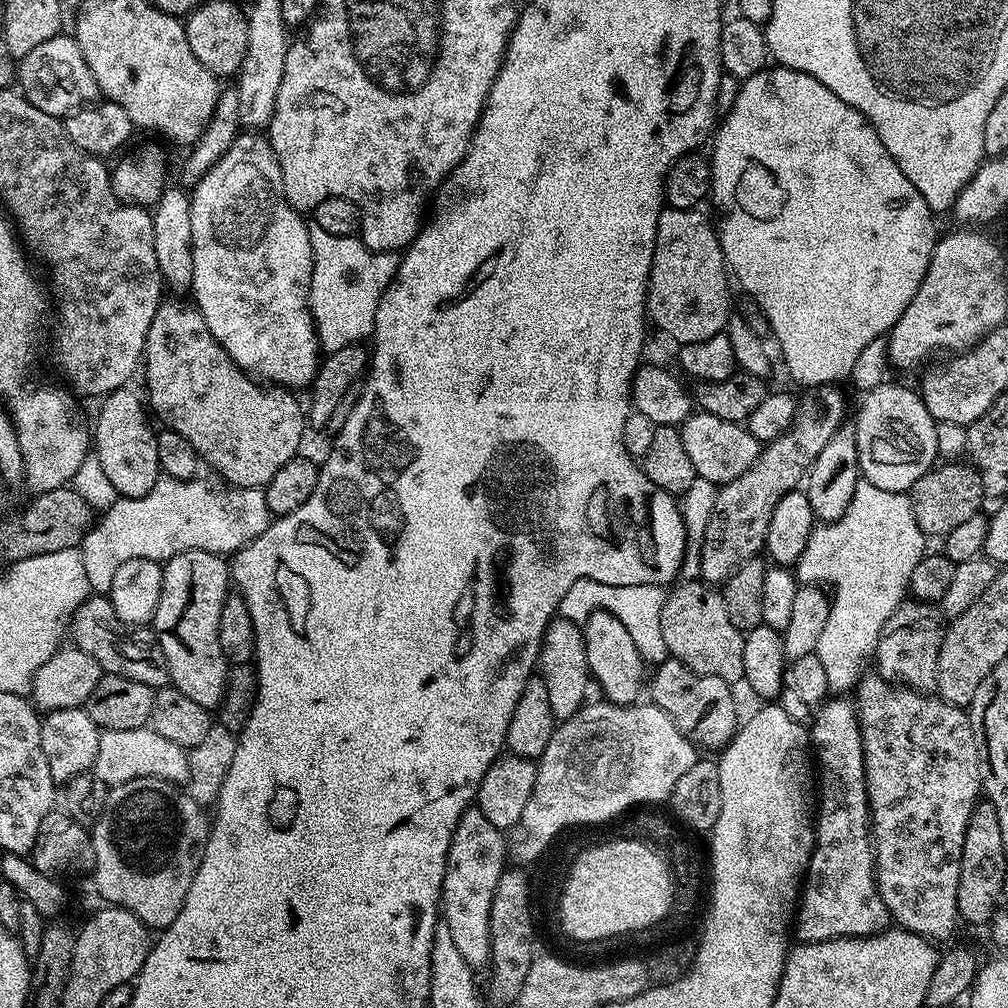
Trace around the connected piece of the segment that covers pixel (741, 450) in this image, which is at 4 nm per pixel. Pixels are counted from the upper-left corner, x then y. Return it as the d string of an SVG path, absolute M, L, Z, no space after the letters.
M703 410L693 411L679 425L682 446L693 464L697 477L705 479L717 486L728 484L734 478L746 474L750 466L760 456L761 441L750 434L743 423L735 424L722 418L714 418L714 414Z

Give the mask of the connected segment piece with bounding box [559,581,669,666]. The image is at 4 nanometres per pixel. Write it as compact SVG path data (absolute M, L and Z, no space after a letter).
M580 581L575 583L567 596L560 603L559 615L575 624L583 625L590 614L604 611L614 614L622 626L630 633L630 638L637 647L639 656L647 665L655 666L669 659L668 647L662 638L661 618L662 608L668 598L669 591L658 584L646 586L624 586L615 590L608 590L604 584L596 581Z

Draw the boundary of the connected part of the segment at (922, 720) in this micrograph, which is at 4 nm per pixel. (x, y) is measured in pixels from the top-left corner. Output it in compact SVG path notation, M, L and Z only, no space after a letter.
M879 674L865 675L859 681L854 692L854 703L860 717L860 733L864 747L864 769L868 783L868 811L872 818L872 850L876 853L876 885L882 894L882 902L886 902L889 917L899 927L933 942L948 940L951 938L956 924L958 925L956 915L958 878L960 877L960 863L962 862L966 830L970 826L972 812L976 809L982 796L982 781L980 779L982 753L980 747L976 745L976 733L972 731L969 713L963 707L948 704L936 694L925 694L917 692L915 688L905 688L891 680L885 680Z

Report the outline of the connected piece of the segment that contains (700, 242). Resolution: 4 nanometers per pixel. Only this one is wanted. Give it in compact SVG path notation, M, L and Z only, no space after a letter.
M664 207L658 218L658 234L654 246L652 269L648 279L647 315L677 345L708 342L725 331L730 313L734 308L734 297L728 293L730 273L724 262L722 246L717 229L700 213L691 208Z

